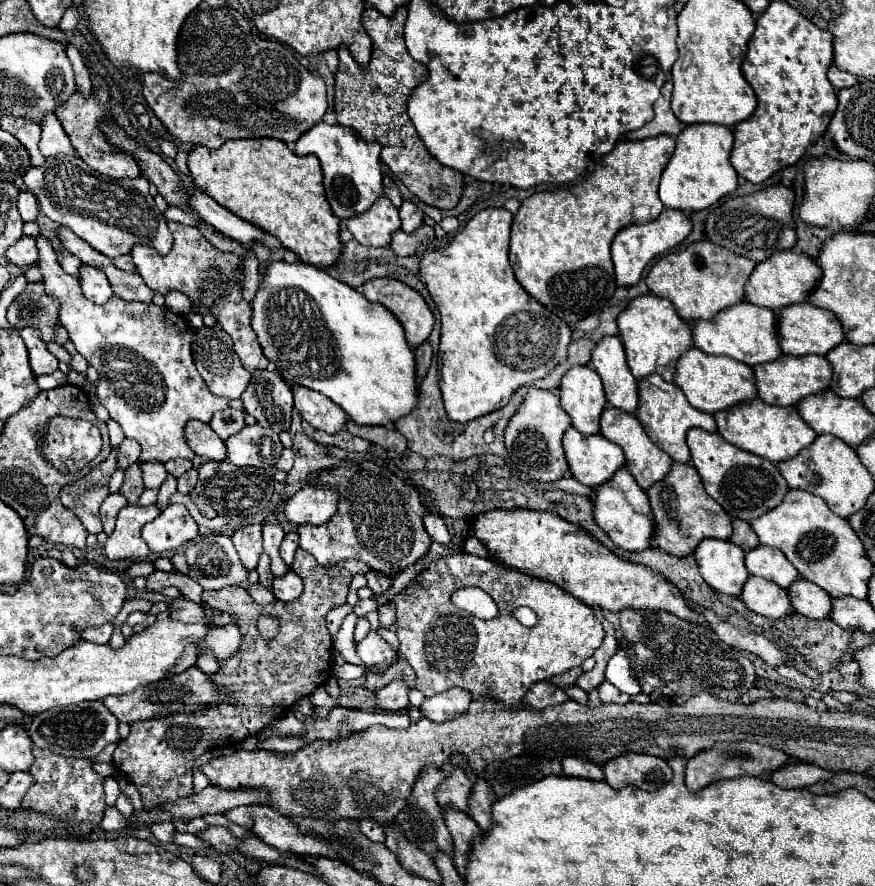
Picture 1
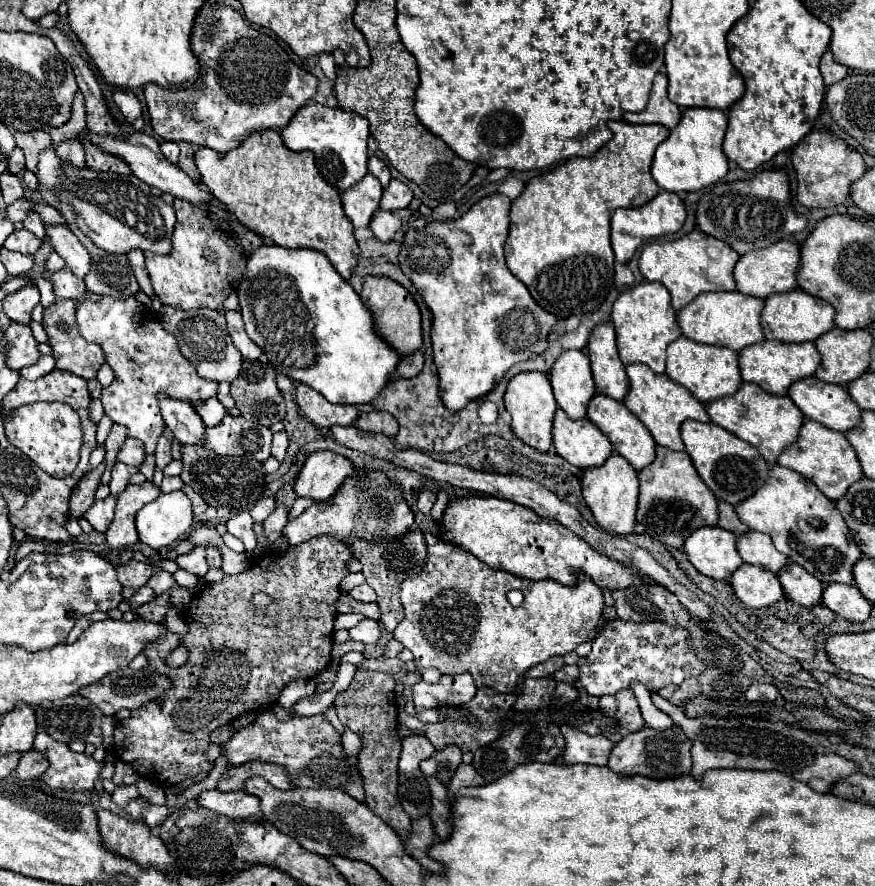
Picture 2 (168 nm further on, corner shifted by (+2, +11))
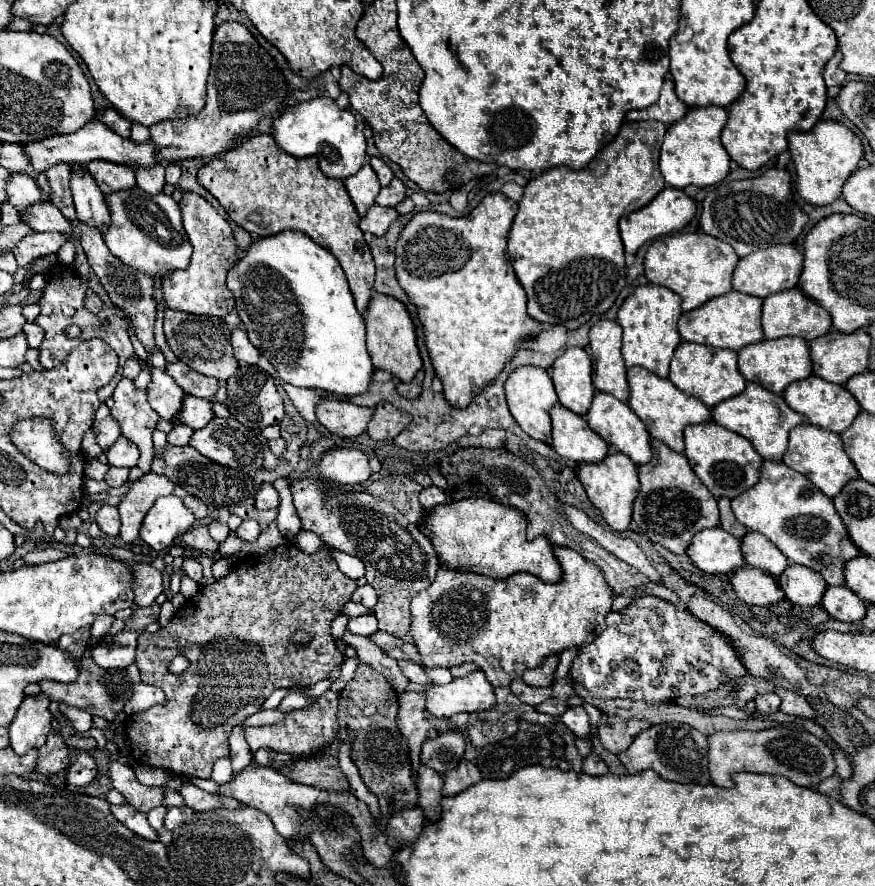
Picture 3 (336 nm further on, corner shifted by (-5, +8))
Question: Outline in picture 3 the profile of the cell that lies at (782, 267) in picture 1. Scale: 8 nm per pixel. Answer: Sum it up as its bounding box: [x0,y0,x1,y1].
[732,244,802,298]

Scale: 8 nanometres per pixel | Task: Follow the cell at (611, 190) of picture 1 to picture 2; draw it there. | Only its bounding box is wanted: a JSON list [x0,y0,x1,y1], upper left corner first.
[505,121,669,319]

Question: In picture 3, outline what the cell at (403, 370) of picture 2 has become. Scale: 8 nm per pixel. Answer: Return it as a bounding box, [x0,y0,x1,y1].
[398,370,424,398]

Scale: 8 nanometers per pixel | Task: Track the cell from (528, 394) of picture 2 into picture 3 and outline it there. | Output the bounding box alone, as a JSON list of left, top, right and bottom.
[506,366,558,444]

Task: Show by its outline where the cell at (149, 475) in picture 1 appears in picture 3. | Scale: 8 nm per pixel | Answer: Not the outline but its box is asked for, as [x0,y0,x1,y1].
[104,436,138,468]

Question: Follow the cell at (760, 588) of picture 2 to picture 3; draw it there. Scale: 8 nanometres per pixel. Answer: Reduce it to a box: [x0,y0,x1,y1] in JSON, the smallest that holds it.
[730,566,784,606]

